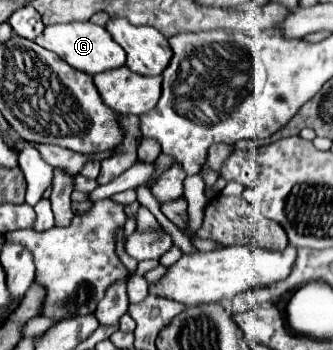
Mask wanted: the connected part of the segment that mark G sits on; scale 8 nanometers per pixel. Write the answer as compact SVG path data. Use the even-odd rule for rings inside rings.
M70 22L70 24L46 26L44 32L40 34L40 38L36 40L36 44L40 44L46 50L56 52L72 68L82 70L82 72L92 74L92 76L98 74L98 72L106 72L110 68L120 68L126 60L124 50L112 40L108 30L98 26L98 24L92 24L92 22Z

